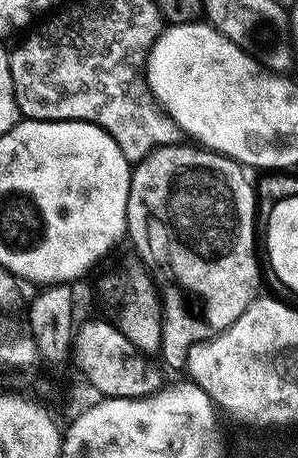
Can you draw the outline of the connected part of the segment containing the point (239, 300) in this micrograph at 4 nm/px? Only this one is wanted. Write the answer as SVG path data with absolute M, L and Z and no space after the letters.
M176 144L173 146L158 146L139 162L134 163L131 171L131 183L129 184L129 198L131 200L131 214L135 214L135 206L139 206L139 210L143 210L143 214L147 214L147 206L151 206L153 211L153 219L156 223L167 226L167 236L165 235L165 249L171 256L171 266L175 266L175 274L179 274L179 278L183 278L183 282L187 282L187 286L191 290L195 289L209 296L208 307L211 310L209 316L218 318L223 316L226 323L232 322L241 316L241 312L245 312L245 308L249 308L249 304L260 293L259 290L259 258L255 255L255 222L257 223L257 190L247 179L248 171L244 169L238 162L234 162L231 158L226 158L223 154L216 154L214 150L200 148L195 144Z

